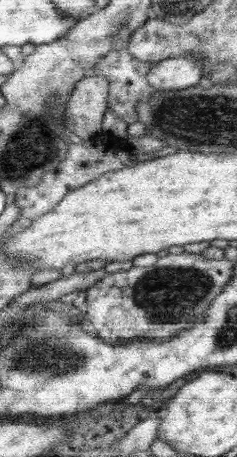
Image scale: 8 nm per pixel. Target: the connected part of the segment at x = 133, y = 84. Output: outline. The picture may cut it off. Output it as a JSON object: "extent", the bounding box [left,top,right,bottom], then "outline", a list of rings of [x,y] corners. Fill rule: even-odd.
{"extent":[93,49,157,124],"outline":[[[127,49],[110,51],[104,58],[101,58],[99,62],[96,63],[93,75],[103,76],[107,78],[109,82],[107,107],[127,124],[138,121],[135,111],[136,103],[131,103],[131,101],[147,99],[147,97],[151,97],[155,92],[146,80],[147,75],[151,69],[155,67],[155,64],[157,64],[157,62],[151,63],[149,61],[135,59]]]}

